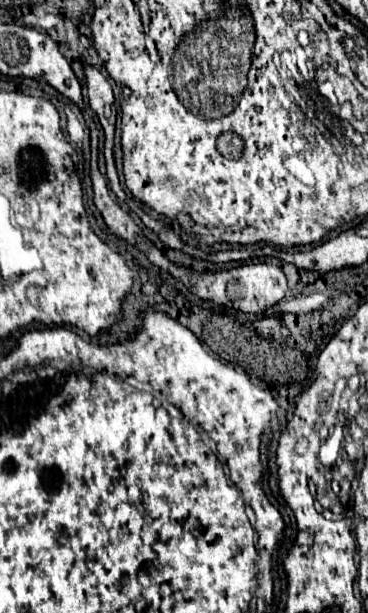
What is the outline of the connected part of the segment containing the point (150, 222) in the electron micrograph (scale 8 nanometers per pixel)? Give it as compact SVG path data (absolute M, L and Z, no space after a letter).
M83 64L85 68L85 84L87 84L87 98L89 98L89 106L93 108L93 112L97 114L99 118L99 124L103 126L103 132L105 132L105 164L107 164L107 178L109 178L109 186L111 190L117 194L117 198L121 202L125 202L141 220L143 224L153 230L155 234L161 232L161 226L163 222L161 220L155 220L151 218L149 214L145 214L121 188L119 184L119 176L117 176L117 170L115 170L115 162L113 162L113 134L115 134L115 106L113 106L113 90L109 86L109 82L105 80L105 76L93 68L93 66L87 66Z

